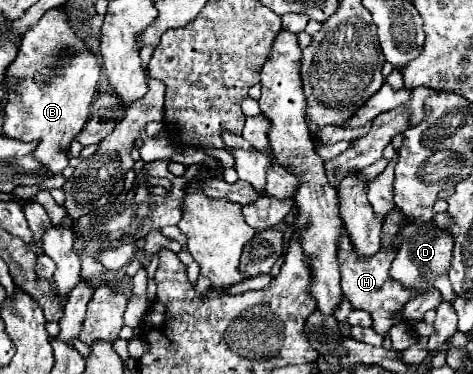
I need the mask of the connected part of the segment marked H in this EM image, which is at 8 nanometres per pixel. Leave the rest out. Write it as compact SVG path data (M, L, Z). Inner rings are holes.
M341 229L341 235L339 235L337 243L339 243L337 261L339 261L339 269L341 269L341 289L343 289L343 293L349 297L353 309L363 309L363 311L367 311L371 315L371 319L373 319L371 329L375 333L379 333L381 337L387 337L389 329L393 325L403 323L401 311L407 305L407 301L411 301L415 297L415 291L411 287L405 287L403 283L389 277L391 261L395 259L403 239L399 235L395 235L393 241L389 243L389 247L387 249L381 247L381 251L377 251L373 257L361 257L355 251L355 247L353 247L353 243L351 243L345 229Z

